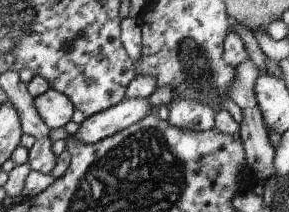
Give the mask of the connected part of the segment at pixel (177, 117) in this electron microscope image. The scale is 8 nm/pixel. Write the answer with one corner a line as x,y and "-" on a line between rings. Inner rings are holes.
183,96
182,100
172,100
169,104
169,119
172,126
191,130
207,131
216,125
216,114
213,108
203,105
203,102

